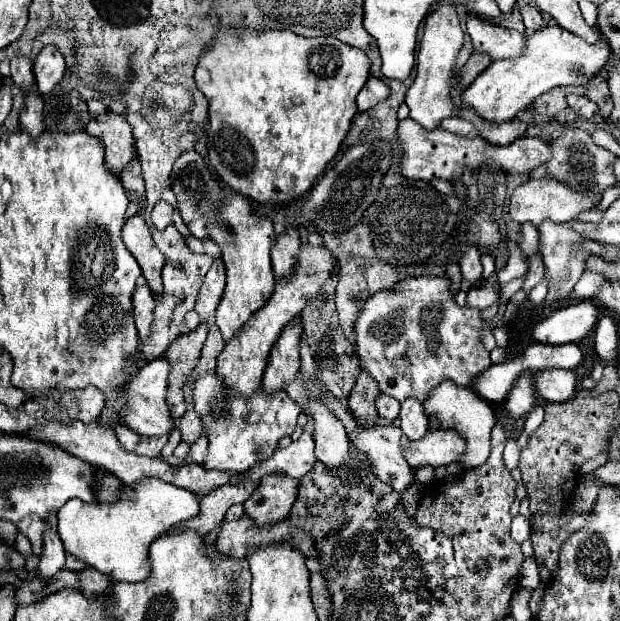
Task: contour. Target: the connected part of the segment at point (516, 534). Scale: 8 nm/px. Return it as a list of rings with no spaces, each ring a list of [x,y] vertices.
[[[516,516],[514,520],[512,520],[512,538],[516,540],[516,542],[524,542],[524,540],[528,540],[530,538],[530,520],[528,518],[524,518],[524,516]]]

